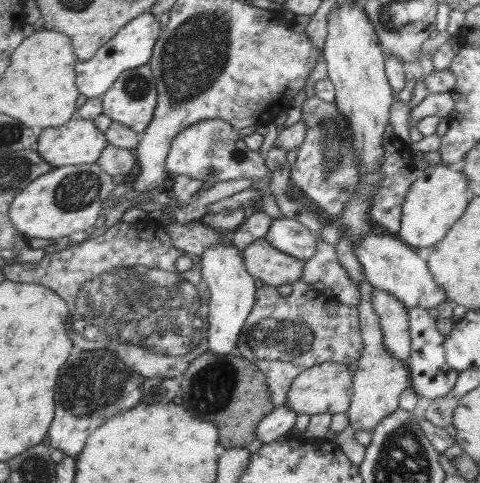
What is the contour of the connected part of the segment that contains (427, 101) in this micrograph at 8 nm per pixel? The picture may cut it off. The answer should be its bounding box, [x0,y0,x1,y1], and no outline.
[409,92,455,142]

